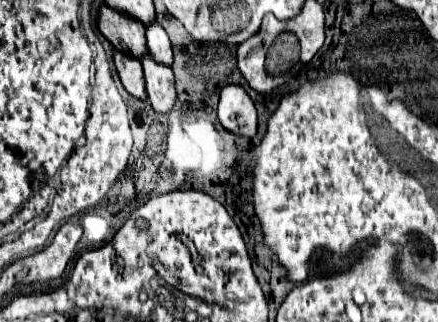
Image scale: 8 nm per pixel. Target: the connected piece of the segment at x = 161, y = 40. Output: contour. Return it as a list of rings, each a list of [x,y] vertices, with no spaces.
[[[158,21],[146,25],[146,41],[148,41],[148,51],[152,51],[152,57],[156,57],[160,63],[172,65],[172,45],[164,27]]]

